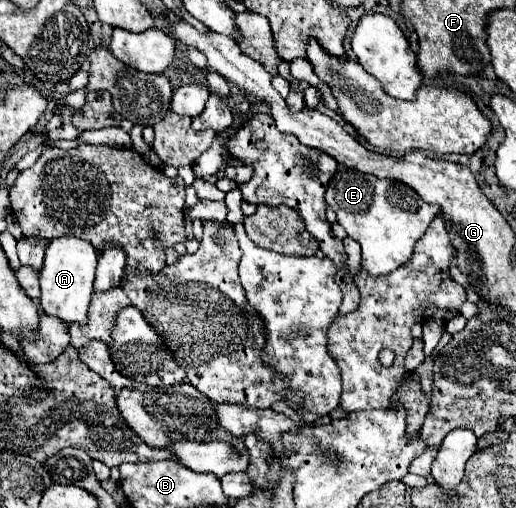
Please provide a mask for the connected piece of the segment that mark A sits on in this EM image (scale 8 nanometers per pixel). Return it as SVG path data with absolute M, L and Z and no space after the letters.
M57 237L47 245L45 261L39 273L39 285L41 285L41 309L61 319L63 323L87 323L89 313L89 301L93 295L93 279L95 279L95 265L97 265L97 251L91 247L91 243L85 243L83 239L75 237Z

